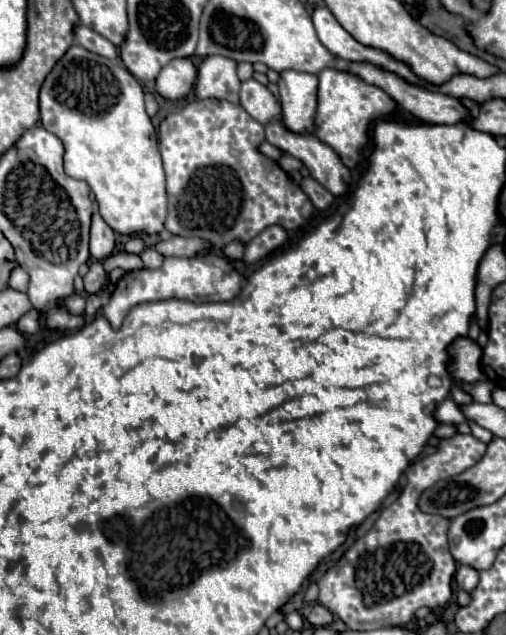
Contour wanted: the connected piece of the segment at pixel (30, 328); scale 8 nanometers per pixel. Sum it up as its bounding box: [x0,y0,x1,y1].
[17,310,39,334]

